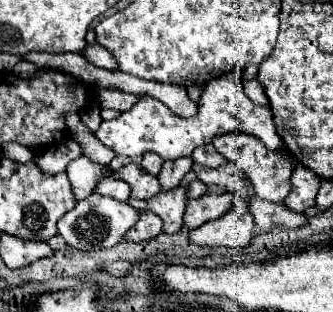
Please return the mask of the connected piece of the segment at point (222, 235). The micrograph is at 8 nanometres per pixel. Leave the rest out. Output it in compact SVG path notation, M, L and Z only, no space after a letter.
M235 198L233 206L217 220L189 232L191 242L199 246L231 246L245 248L253 238L255 220L243 198Z

